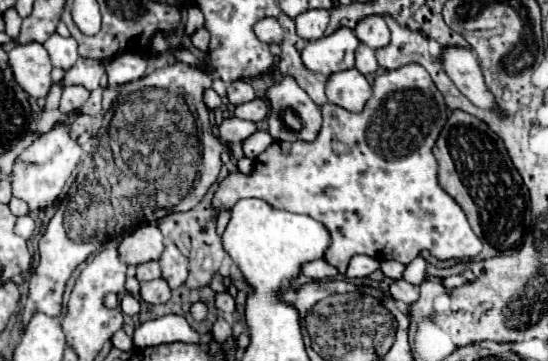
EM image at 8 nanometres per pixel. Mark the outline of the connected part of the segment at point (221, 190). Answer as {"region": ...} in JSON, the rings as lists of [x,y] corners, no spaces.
{"region":[[[406,65],[378,75],[372,85],[372,97],[362,113],[350,113],[338,105],[322,107],[322,129],[312,143],[272,143],[256,161],[252,173],[230,173],[216,189],[212,207],[216,213],[230,211],[236,201],[256,197],[270,203],[270,207],[304,213],[318,219],[330,231],[330,247],[324,259],[346,273],[348,261],[354,255],[368,255],[378,261],[394,259],[404,265],[412,263],[420,251],[428,249],[440,261],[468,261],[482,251],[480,239],[468,225],[460,205],[438,185],[436,159],[432,147],[446,125],[450,109],[442,93],[432,83],[432,77],[422,65]]]}

